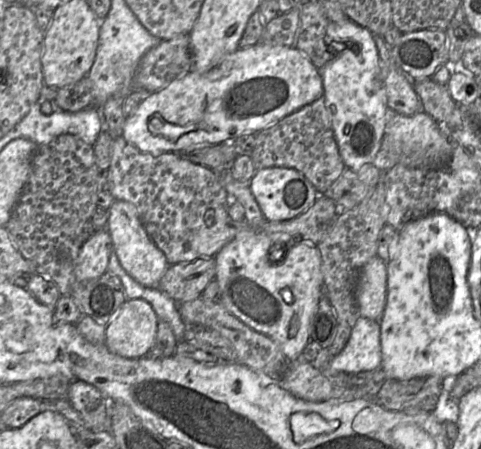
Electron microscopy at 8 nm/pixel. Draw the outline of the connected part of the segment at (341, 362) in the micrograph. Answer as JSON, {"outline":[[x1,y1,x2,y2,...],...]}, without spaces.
{"outline":[[359,316,343,350,330,361,330,366,348,374,380,368,382,362,380,324]]}

